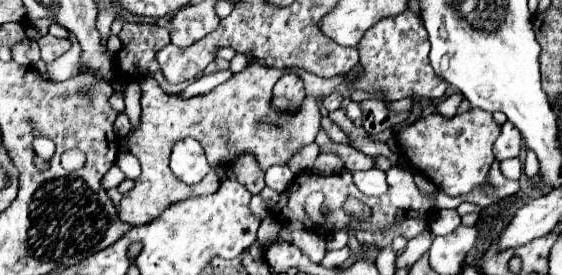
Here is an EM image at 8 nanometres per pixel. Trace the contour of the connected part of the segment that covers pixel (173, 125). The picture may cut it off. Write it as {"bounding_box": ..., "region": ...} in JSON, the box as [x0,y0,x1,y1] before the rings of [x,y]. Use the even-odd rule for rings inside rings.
{"bounding_box":[120,64,350,224],"region":[[[250,64],[244,72],[232,74],[230,80],[216,86],[212,92],[182,100],[178,96],[168,96],[154,78],[146,76],[140,80],[142,86],[142,114],[140,124],[134,132],[122,138],[130,154],[134,154],[142,164],[142,174],[136,178],[134,188],[122,196],[120,218],[130,224],[146,224],[162,214],[168,206],[182,202],[190,196],[208,196],[220,188],[220,176],[212,170],[198,184],[180,182],[170,170],[170,150],[182,138],[196,138],[206,152],[210,166],[232,166],[244,152],[256,156],[262,170],[272,164],[288,164],[288,160],[300,152],[306,144],[312,144],[320,128],[320,106],[322,100],[334,92],[340,84],[348,84],[350,76],[320,78],[316,74],[304,72],[302,68],[278,70],[260,64]],[[286,72],[296,72],[306,90],[306,98],[296,112],[276,110],[272,106],[272,88]]]}

